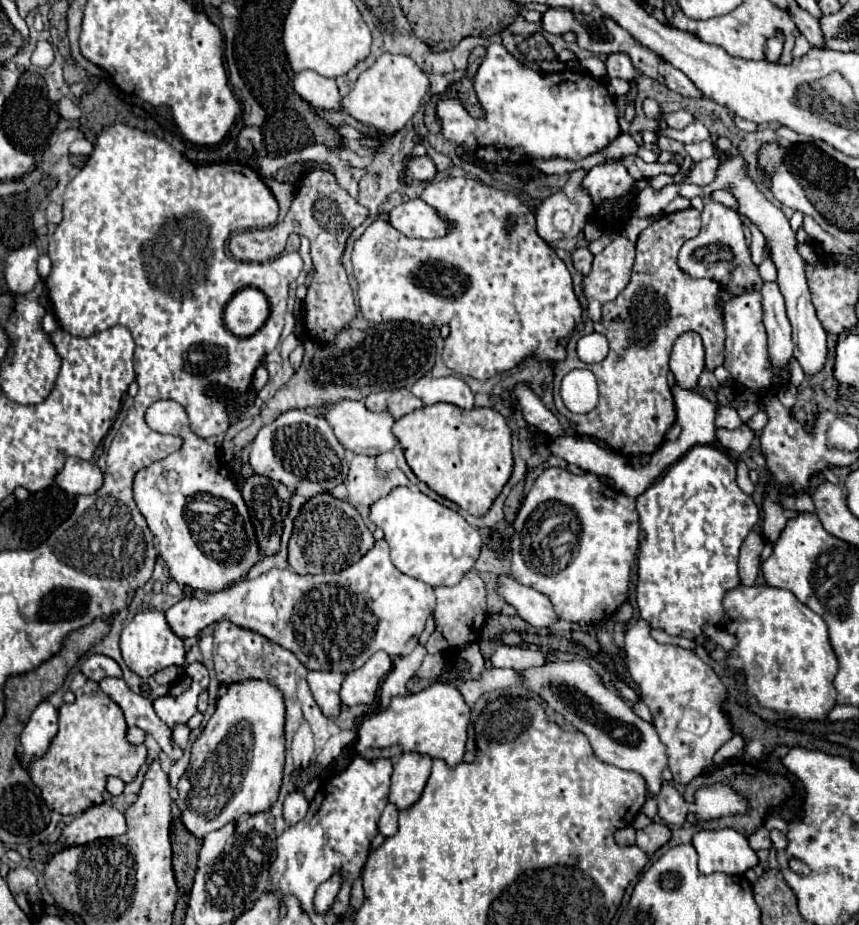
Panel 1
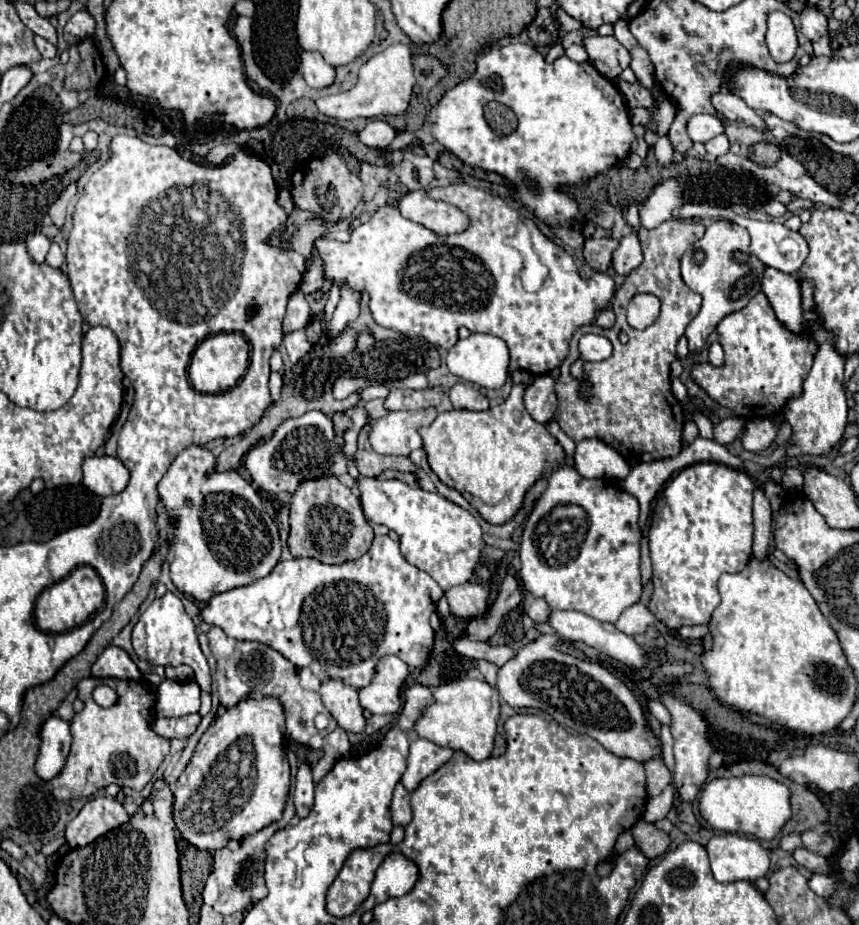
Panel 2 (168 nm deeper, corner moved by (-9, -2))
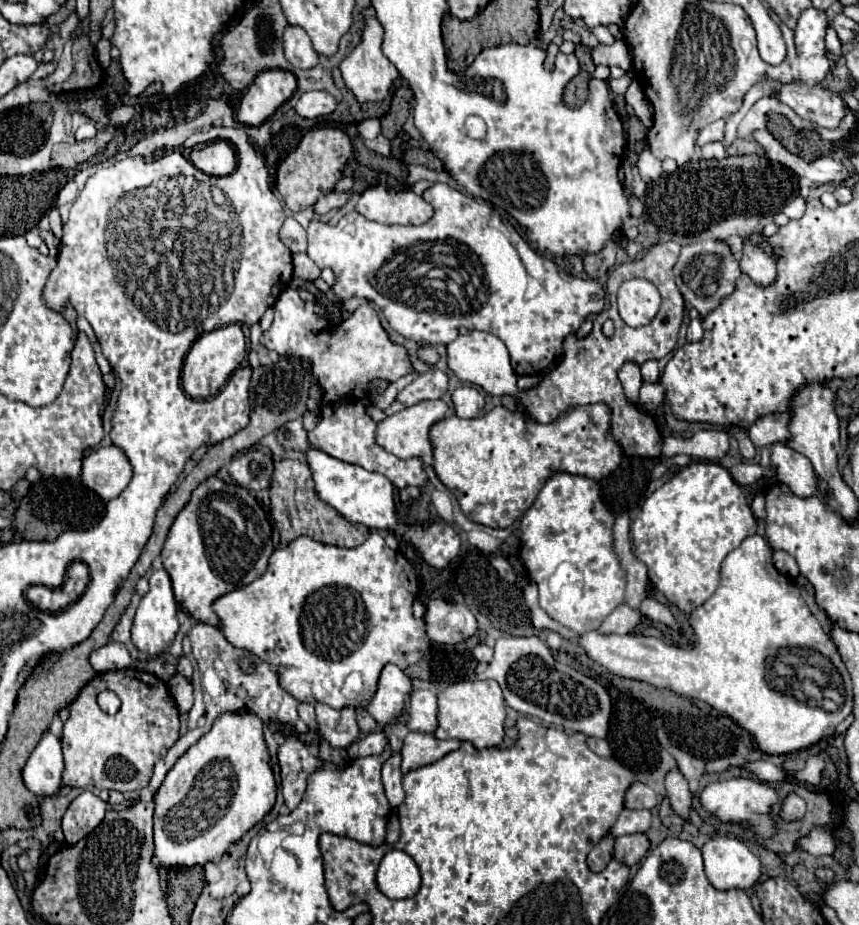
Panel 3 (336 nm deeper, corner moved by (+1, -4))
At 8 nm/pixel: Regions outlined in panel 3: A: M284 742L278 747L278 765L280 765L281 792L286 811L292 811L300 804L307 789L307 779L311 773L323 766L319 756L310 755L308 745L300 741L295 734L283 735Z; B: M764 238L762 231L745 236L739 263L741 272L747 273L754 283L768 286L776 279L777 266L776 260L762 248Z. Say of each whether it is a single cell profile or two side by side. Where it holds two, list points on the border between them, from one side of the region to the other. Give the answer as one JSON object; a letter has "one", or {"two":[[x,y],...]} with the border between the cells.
{"A":"one","B":"one"}

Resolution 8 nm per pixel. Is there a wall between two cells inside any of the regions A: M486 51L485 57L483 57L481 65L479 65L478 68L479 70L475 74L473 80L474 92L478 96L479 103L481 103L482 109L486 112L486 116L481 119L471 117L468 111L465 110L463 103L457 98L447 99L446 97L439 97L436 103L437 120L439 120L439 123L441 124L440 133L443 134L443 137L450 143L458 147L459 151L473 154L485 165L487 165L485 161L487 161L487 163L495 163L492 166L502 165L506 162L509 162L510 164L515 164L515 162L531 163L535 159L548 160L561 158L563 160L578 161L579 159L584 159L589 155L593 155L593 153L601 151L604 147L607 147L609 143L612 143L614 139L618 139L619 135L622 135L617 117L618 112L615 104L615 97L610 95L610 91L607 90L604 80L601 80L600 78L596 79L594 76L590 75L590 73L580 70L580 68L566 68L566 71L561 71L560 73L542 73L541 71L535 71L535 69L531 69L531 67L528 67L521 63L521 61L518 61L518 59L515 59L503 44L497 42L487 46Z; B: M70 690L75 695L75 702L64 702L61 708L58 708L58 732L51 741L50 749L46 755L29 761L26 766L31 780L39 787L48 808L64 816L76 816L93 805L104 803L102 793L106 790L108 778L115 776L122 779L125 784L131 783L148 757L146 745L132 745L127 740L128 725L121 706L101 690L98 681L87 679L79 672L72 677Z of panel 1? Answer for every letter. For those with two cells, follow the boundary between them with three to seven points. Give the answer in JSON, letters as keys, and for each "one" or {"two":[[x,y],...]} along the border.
{"A":"one","B":"one"}

